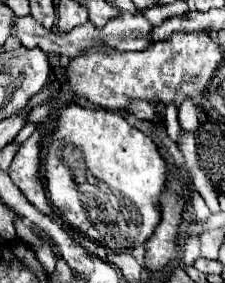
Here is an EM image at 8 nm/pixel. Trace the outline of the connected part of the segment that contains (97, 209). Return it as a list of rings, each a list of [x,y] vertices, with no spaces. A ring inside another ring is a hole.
[[[78,104],[64,106],[58,110],[58,124],[60,128],[48,144],[44,162],[50,202],[56,206],[58,214],[80,234],[104,248],[126,250],[144,244],[160,222],[160,194],[168,180],[168,164],[156,142],[130,126],[118,112],[100,108],[84,108]]]

